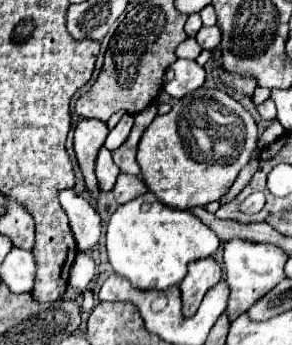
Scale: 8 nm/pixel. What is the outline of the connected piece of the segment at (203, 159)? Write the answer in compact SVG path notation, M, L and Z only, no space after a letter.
M197 89L173 101L173 109L157 115L145 129L137 163L149 191L171 209L203 207L219 201L235 183L257 147L257 125L251 113L221 89Z

